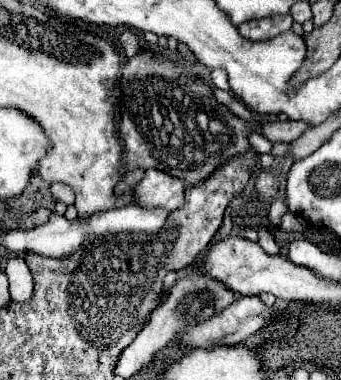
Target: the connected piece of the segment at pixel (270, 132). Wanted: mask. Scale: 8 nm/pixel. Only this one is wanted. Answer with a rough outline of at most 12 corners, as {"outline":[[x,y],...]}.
{"outline":[[264,122],[260,132],[270,142],[292,142],[306,122]]}

